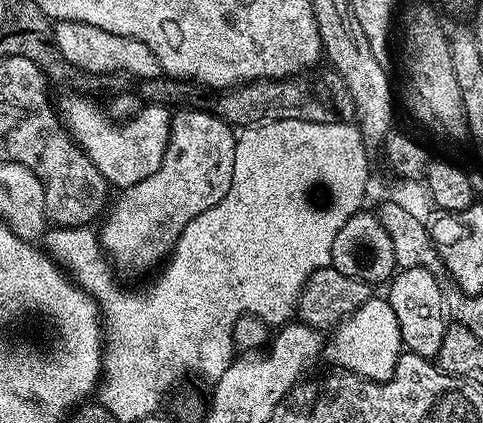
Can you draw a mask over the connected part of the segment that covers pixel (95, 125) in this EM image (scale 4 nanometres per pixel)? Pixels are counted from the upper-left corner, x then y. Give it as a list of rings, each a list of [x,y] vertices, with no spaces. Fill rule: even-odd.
[[[68,94],[65,97],[65,100],[58,104],[58,112],[68,135],[87,154],[90,162],[94,162],[94,166],[98,166],[98,174],[102,174],[102,178],[106,178],[113,189],[123,190],[138,182],[148,180],[150,174],[154,174],[154,170],[158,170],[158,166],[162,166],[170,142],[173,118],[173,113],[165,105],[145,103],[144,109],[138,114],[134,114],[134,118],[117,123],[117,121],[111,120],[101,105],[99,108],[95,104],[95,99],[84,94]]]

